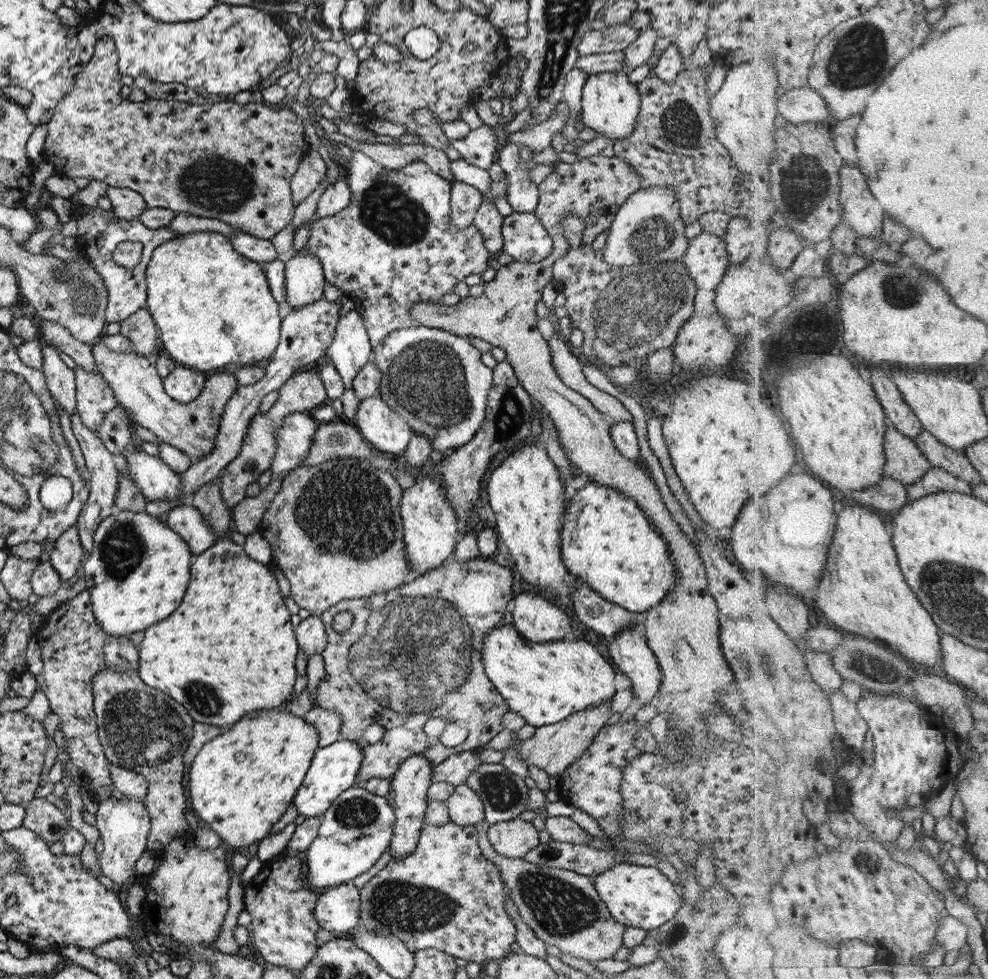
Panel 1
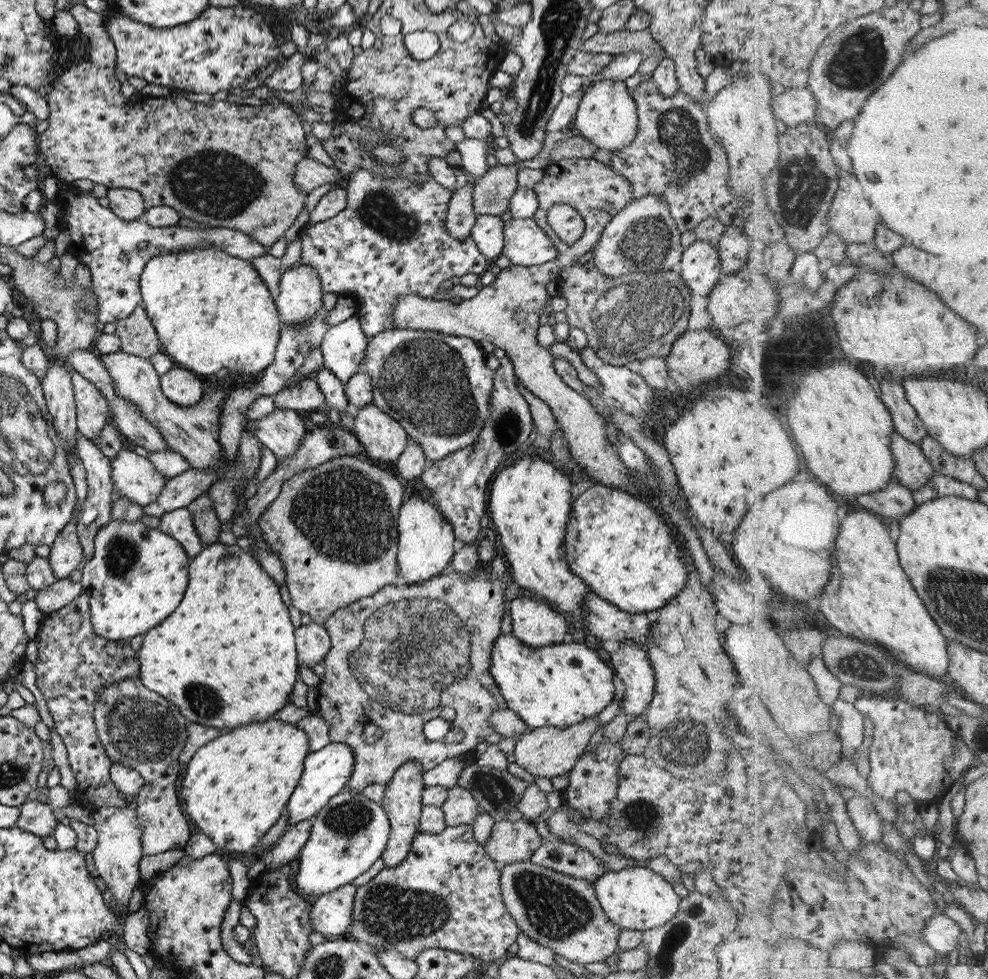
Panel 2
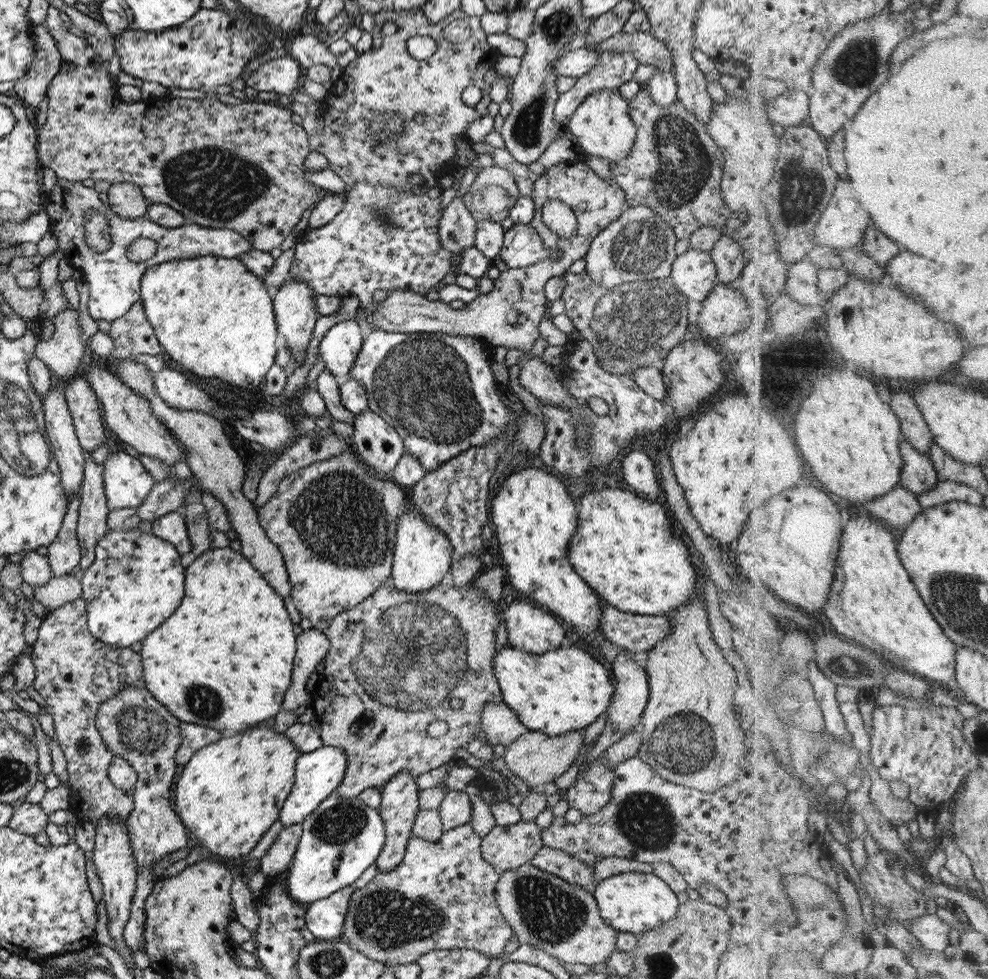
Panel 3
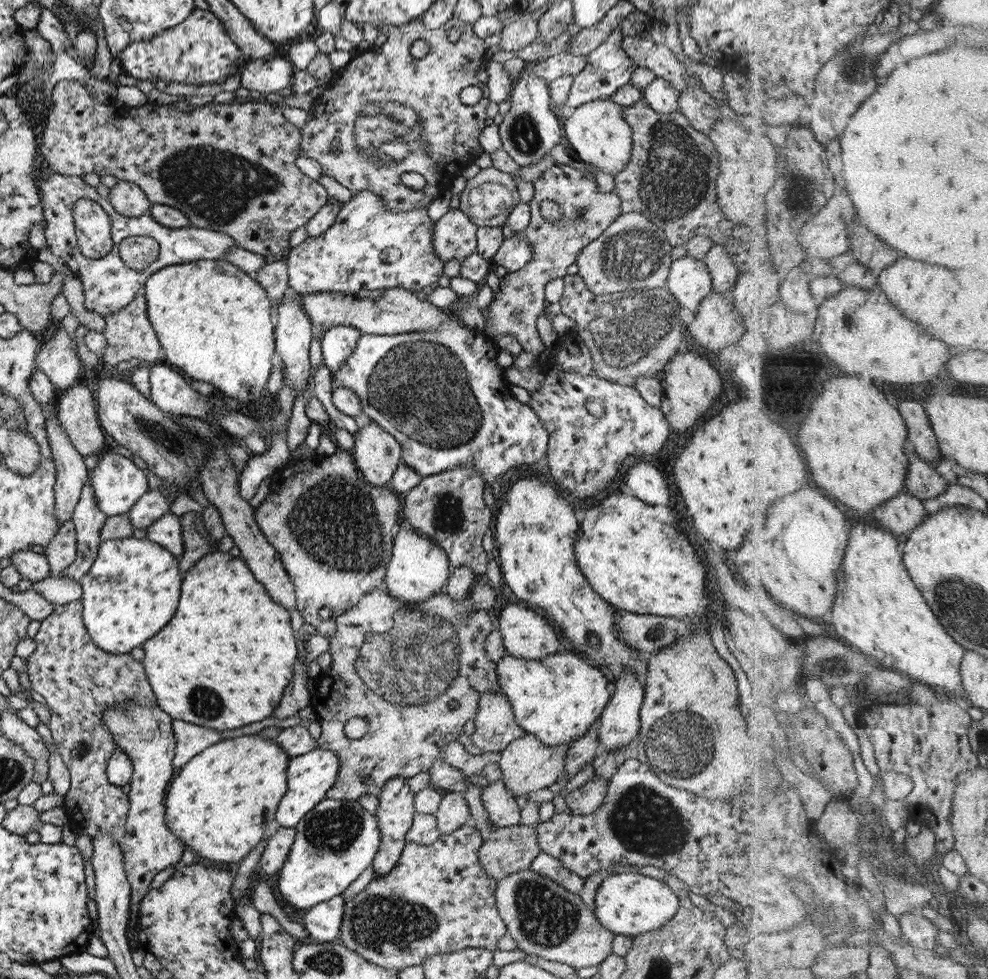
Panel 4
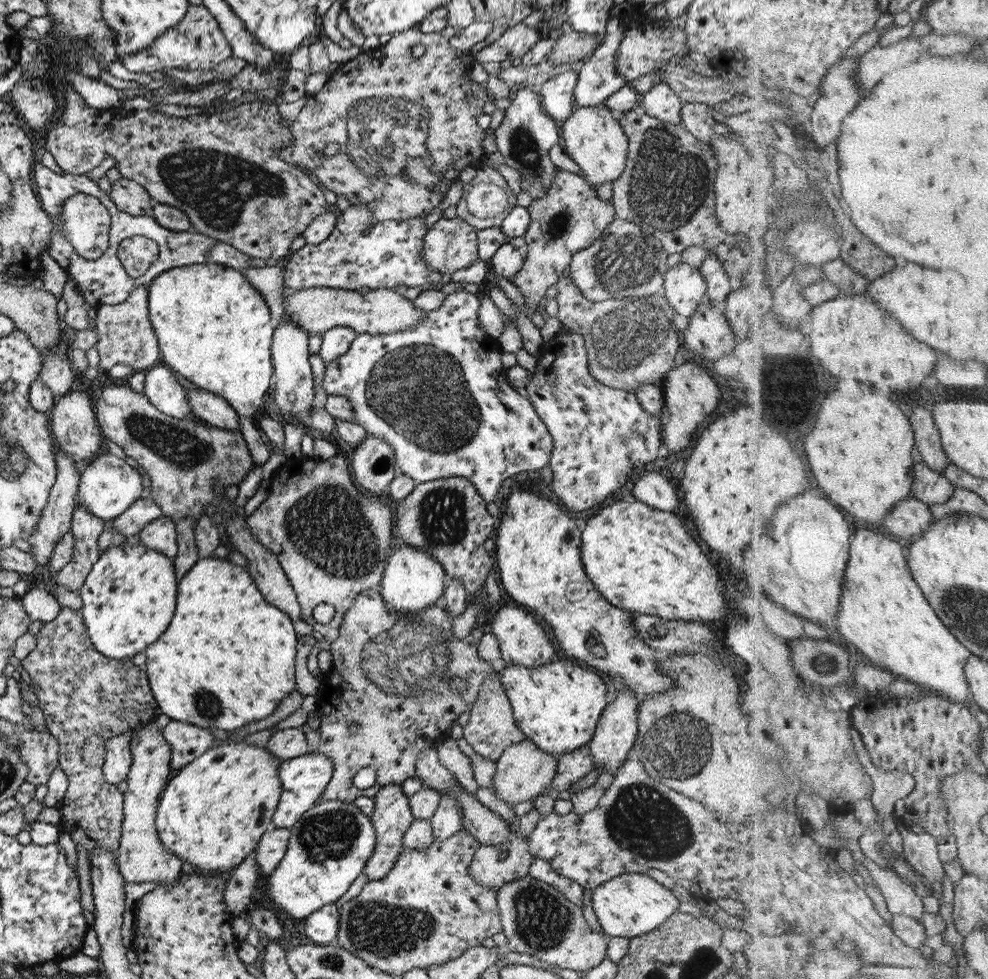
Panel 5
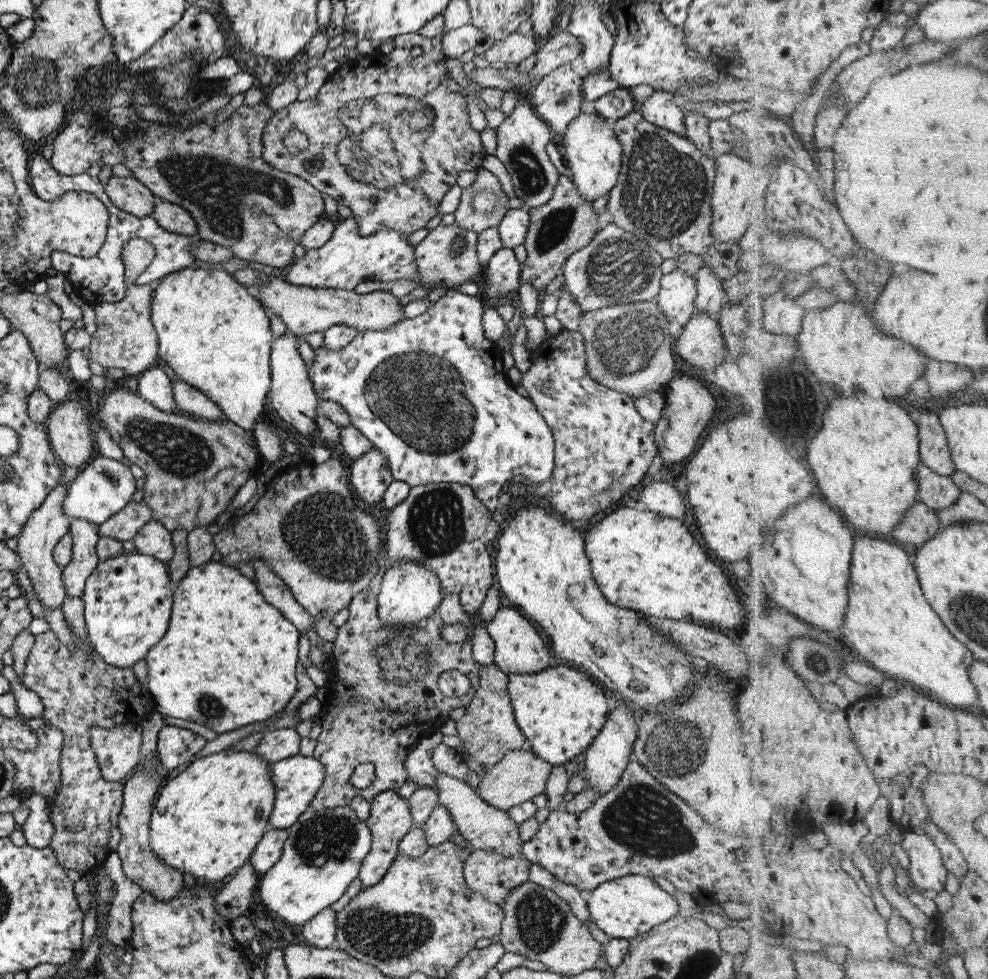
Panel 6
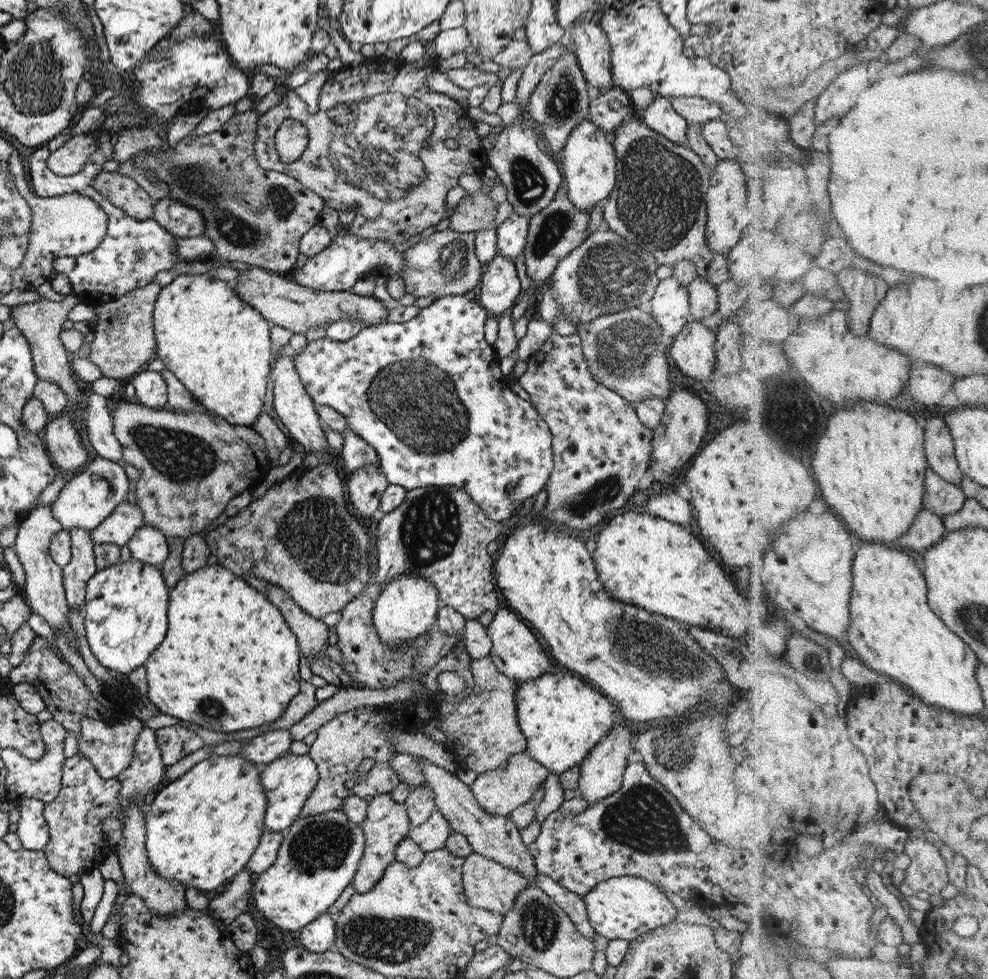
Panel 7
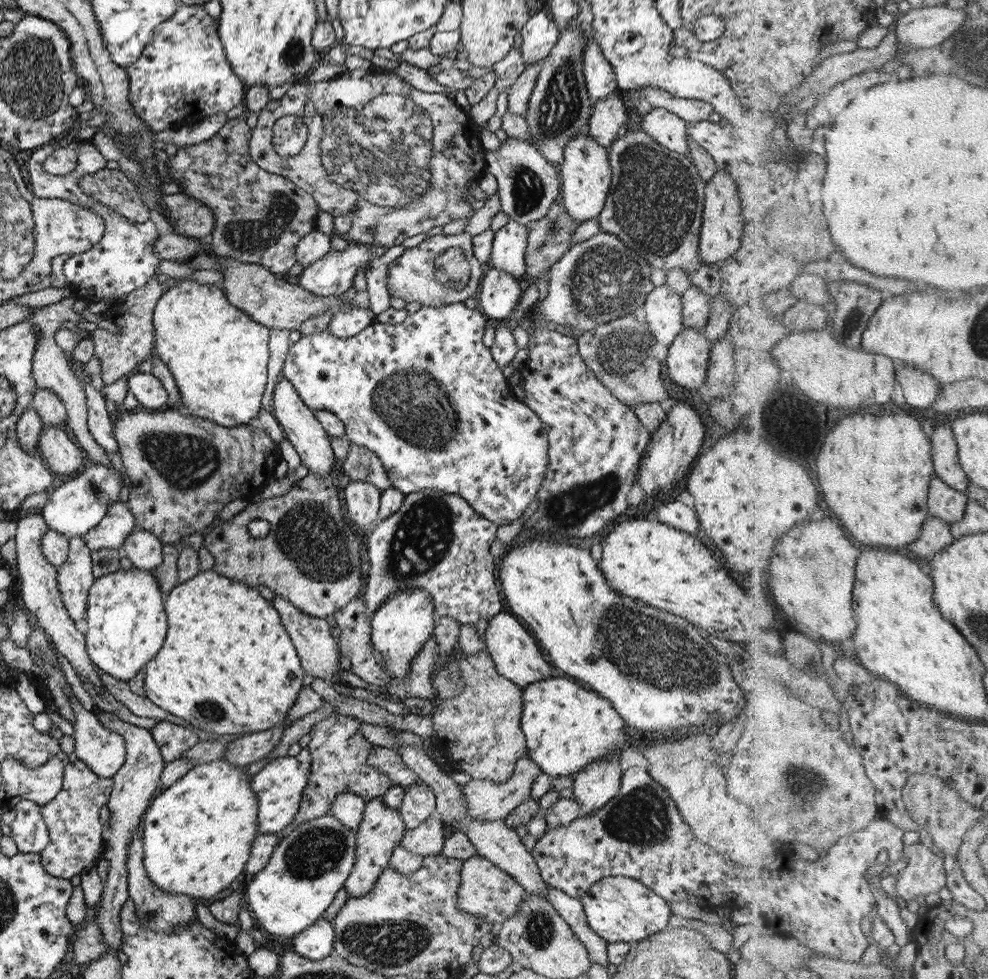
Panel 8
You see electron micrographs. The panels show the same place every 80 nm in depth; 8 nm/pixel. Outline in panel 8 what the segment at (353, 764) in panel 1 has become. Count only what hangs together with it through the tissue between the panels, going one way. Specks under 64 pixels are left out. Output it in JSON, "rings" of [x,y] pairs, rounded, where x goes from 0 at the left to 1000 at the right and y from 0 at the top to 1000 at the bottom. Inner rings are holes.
{"rings":[[[306,764],[298,772],[288,771],[270,777],[253,794],[253,804],[258,810],[261,821],[261,830],[258,835],[261,852],[282,852],[297,839],[302,828],[303,816],[312,798],[313,785],[314,770],[311,764]]]}

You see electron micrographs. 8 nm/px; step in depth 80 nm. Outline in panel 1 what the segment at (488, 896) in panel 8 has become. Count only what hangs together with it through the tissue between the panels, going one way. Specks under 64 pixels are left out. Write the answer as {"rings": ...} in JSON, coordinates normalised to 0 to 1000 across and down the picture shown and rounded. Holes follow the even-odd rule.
{"rings":[[[525,835],[495,843],[492,853],[499,868],[505,874],[513,875],[514,877],[527,877],[534,868],[541,866],[547,861],[544,848],[535,839],[527,838]]]}

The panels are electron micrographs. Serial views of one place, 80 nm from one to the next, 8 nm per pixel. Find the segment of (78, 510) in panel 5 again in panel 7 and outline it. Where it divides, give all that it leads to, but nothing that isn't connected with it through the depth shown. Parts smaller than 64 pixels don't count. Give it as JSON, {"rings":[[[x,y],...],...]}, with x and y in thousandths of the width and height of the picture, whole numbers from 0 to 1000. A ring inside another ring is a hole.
{"rings":[[[82,538],[71,539],[71,572],[62,582],[62,599],[69,621],[80,622],[85,617],[88,592],[95,588],[96,575],[91,542]]]}

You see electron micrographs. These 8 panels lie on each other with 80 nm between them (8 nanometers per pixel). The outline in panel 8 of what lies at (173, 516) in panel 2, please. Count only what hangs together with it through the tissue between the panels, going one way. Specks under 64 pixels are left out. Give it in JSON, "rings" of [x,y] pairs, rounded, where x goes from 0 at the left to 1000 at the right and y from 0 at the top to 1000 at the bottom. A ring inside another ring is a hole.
{"rings":[[[137,539],[124,553],[120,567],[130,571],[134,579],[152,583],[164,574],[163,560],[157,546]]]}

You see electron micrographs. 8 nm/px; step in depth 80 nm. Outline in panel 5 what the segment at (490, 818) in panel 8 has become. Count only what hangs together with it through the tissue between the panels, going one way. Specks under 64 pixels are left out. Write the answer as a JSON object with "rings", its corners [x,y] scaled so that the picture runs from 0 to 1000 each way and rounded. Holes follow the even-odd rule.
{"rings":[[[531,754],[527,758],[512,762],[501,779],[501,793],[495,804],[500,805],[500,810],[505,817],[520,822],[523,819],[537,817],[556,805],[558,797],[563,790],[564,774],[559,770],[550,768],[541,762],[539,757]]]}

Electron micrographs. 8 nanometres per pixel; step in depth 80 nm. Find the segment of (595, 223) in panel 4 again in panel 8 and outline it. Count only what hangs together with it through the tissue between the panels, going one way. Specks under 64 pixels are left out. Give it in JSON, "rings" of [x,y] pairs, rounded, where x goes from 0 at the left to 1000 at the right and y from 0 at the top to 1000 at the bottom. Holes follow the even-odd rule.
{"rings":[[[564,202],[550,224],[535,229],[530,255],[532,283],[536,286],[553,278],[577,252],[577,243],[584,228],[579,226]]]}

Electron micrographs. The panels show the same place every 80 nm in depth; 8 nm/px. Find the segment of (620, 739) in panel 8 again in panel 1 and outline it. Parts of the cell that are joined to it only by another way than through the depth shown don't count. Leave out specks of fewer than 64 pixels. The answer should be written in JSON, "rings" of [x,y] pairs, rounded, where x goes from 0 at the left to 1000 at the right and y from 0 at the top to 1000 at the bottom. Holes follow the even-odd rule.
{"rings":[[[501,638],[488,654],[487,678],[493,694],[512,717],[514,725],[524,729],[535,742],[546,743],[565,739],[581,727],[602,721],[623,708],[620,700],[622,682],[614,676],[602,660],[590,654],[569,653],[551,657],[531,654],[518,638]]]}

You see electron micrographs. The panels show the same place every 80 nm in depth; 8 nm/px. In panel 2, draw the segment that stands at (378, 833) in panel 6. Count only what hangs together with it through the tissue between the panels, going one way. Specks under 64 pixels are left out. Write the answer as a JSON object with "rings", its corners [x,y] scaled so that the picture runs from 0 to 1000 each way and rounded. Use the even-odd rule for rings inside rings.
{"rings":[[[412,777],[405,780],[400,785],[396,797],[389,802],[389,812],[385,822],[393,834],[394,851],[390,868],[386,871],[390,886],[399,886],[404,883],[415,867],[416,859],[422,852],[422,844],[424,843],[425,829],[427,826],[426,812],[429,806],[428,787],[424,778]]]}

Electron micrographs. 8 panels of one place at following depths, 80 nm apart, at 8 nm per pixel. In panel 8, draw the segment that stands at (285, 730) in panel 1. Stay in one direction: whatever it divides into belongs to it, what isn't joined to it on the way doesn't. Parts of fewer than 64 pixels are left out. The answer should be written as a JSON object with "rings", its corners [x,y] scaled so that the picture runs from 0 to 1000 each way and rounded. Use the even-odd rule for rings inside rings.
{"rings":[[[220,775],[194,782],[181,797],[152,816],[141,846],[144,882],[150,898],[161,909],[170,911],[171,914],[190,915],[199,923],[220,915],[232,903],[244,898],[256,857],[261,852],[258,842],[261,821],[253,804],[253,794],[246,783]]]}

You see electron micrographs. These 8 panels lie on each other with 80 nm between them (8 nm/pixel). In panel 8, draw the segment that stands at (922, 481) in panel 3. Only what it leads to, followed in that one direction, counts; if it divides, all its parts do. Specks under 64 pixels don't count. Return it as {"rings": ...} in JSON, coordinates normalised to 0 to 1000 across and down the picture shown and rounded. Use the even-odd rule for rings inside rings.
{"rings":[[[948,484],[942,489],[939,511],[942,526],[957,531],[964,536],[977,525],[981,512],[979,504],[961,496]]]}

